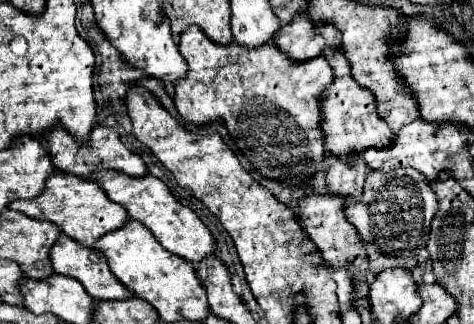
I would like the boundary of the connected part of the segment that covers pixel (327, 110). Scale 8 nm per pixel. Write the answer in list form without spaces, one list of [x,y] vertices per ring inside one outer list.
[[[326,48],[324,58],[330,62],[334,70],[334,82],[326,88],[326,94],[322,94],[322,132],[326,150],[334,156],[346,158],[350,152],[360,152],[370,146],[374,148],[388,146],[390,140],[394,138],[394,132],[378,116],[374,94],[354,82],[350,74],[350,64],[340,50]]]

